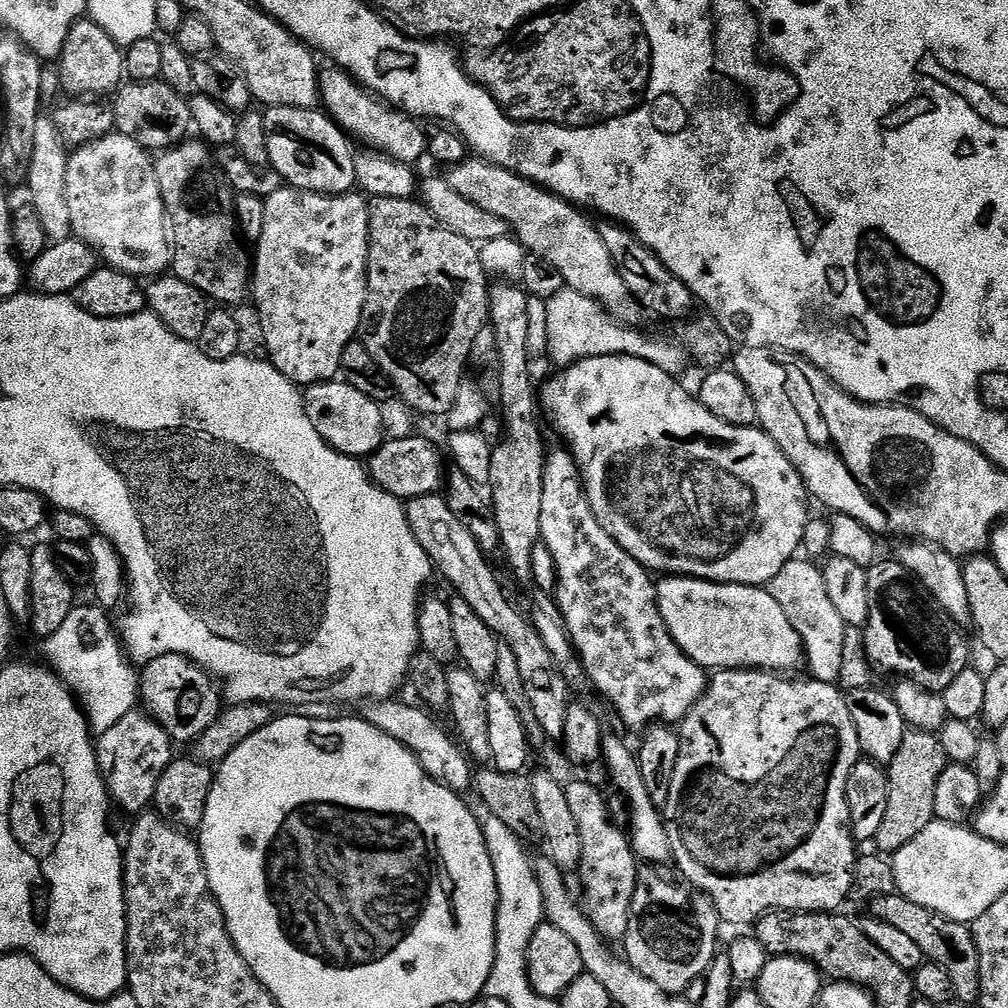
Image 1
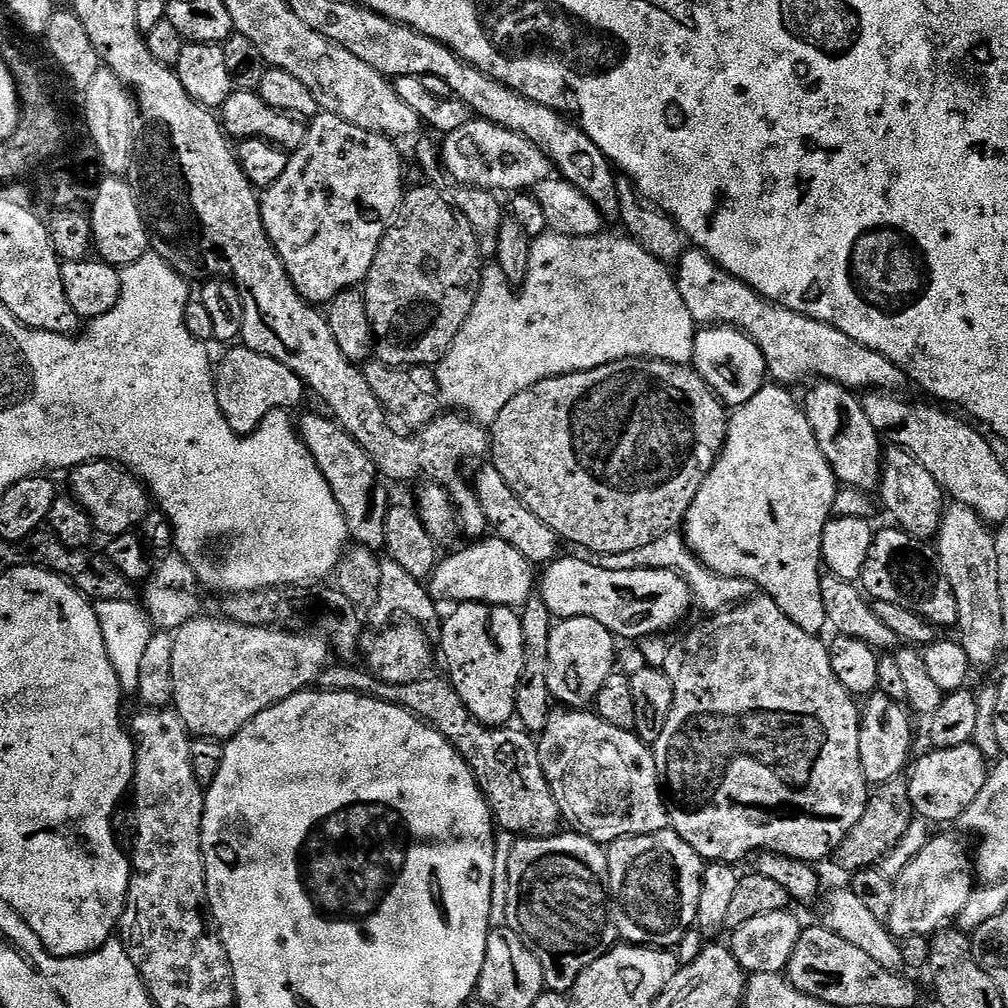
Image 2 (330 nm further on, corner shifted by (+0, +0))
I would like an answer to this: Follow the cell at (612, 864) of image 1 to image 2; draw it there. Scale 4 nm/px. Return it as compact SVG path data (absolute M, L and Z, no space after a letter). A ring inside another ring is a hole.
M564 830L554 836L524 838L519 841L520 905L516 908L516 920L520 923L518 928L549 961L552 959L556 963L556 976L549 975L546 984L551 991L565 994L575 989L578 978L585 970L594 966L598 958L605 956L622 940L619 926L608 924L608 883L612 876L608 873L608 856L604 853L607 851L591 836L576 832Z

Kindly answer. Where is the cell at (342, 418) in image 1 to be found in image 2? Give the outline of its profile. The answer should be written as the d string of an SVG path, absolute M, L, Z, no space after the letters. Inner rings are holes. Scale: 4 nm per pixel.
M232 346L225 352L228 353L224 361L221 364L219 361L214 372L216 397L229 426L238 435L246 437L255 432L266 414L277 410L292 410L295 404L303 402L306 392L304 381L294 370L282 366L282 362L243 346Z

